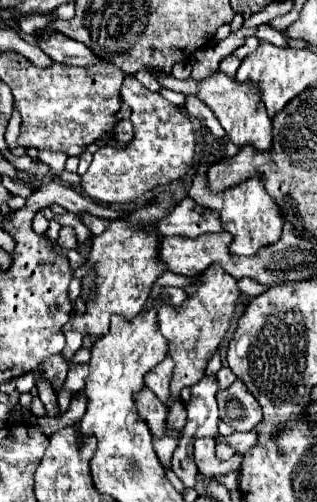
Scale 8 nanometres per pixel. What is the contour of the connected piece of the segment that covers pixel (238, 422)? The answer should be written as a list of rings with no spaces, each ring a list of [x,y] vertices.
[[[236,380],[230,388],[218,390],[216,402],[220,408],[220,420],[234,430],[252,430],[262,420],[260,404],[242,380]]]

